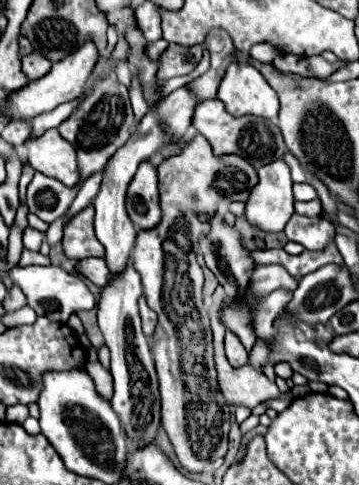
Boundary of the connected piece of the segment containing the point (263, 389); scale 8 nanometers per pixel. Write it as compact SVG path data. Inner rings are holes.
M218 285L213 294L213 304L209 311L209 316L211 317L211 330L213 332L213 348L214 348L214 362L215 368L217 368L217 374L219 374L219 386L221 386L221 392L225 396L227 402L235 404L235 406L247 406L247 408L255 408L257 404L265 402L265 400L271 400L271 398L285 398L281 396L277 384L273 380L269 380L263 372L255 370L253 366L245 364L241 368L233 368L227 358L224 350L224 337L226 334L226 328L221 325L220 312L225 306L225 291L223 286Z

